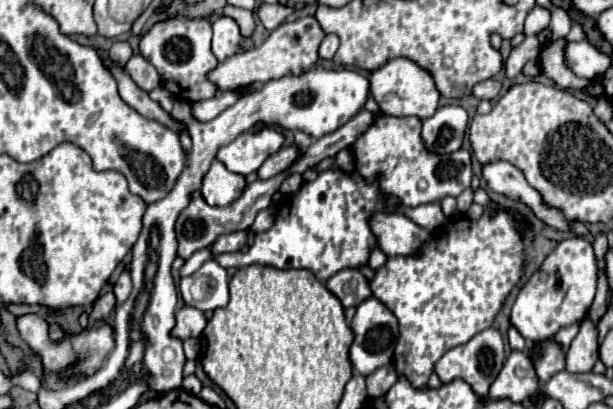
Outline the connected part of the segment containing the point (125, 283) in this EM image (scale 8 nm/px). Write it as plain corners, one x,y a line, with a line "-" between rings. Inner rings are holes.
123,270
123,274
119,276
119,280
117,280
115,288
113,288
113,290
115,290
115,296
117,296
117,304
123,304
123,302
127,300
131,288
133,288
133,284
131,284
131,276
129,276
127,270

